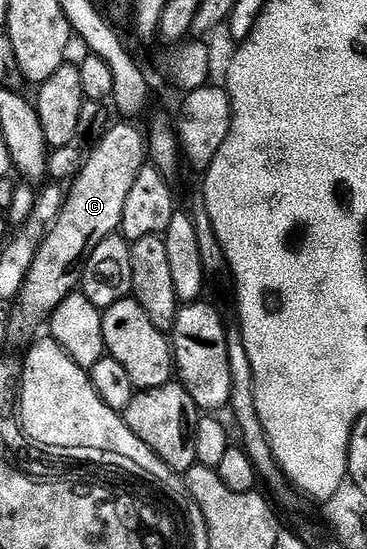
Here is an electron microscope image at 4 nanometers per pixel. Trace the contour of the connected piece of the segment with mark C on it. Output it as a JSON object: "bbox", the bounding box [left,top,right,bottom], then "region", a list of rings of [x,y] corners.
{"bbox":[18,121,146,319],"region":[[[131,121],[116,122],[100,138],[92,155],[83,159],[80,172],[67,191],[64,207],[56,221],[48,227],[48,235],[42,240],[34,256],[34,264],[20,289],[18,305],[24,318],[47,319],[67,298],[73,297],[80,285],[78,267],[102,240],[113,237],[119,231],[122,208],[126,208],[126,196],[134,188],[138,172],[146,165],[146,134],[131,126]]]}

